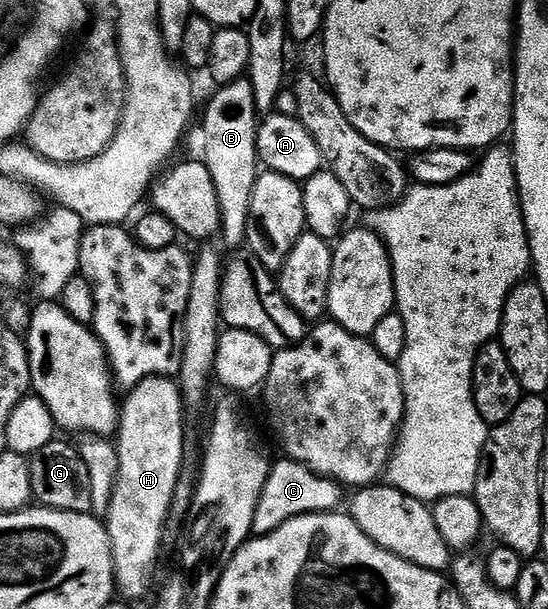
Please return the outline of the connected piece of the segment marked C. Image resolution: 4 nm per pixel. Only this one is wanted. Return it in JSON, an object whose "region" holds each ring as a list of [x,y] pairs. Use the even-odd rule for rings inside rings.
{"region":[[[280,458],[268,470],[266,486],[262,490],[262,498],[258,502],[258,510],[254,514],[252,530],[256,536],[269,536],[275,528],[281,528],[285,522],[296,516],[305,516],[311,512],[335,512],[341,507],[341,485],[327,476],[311,472],[306,465],[297,460]]]}

